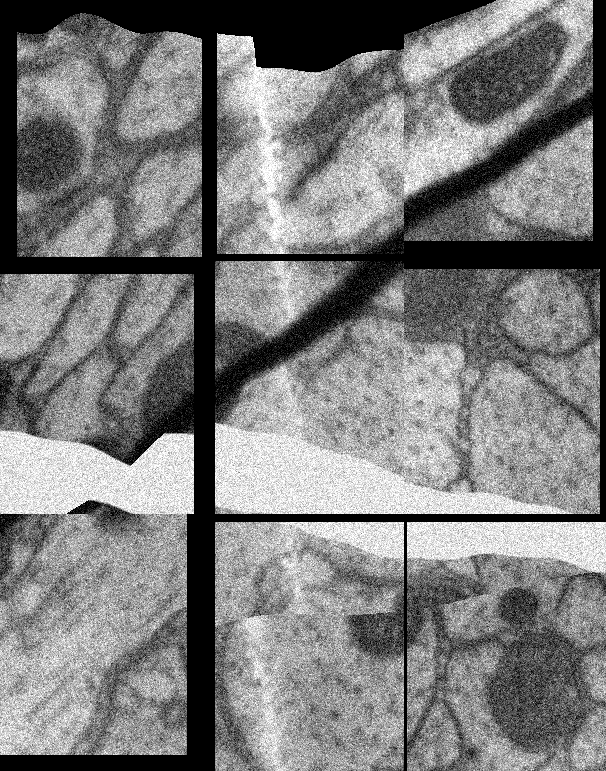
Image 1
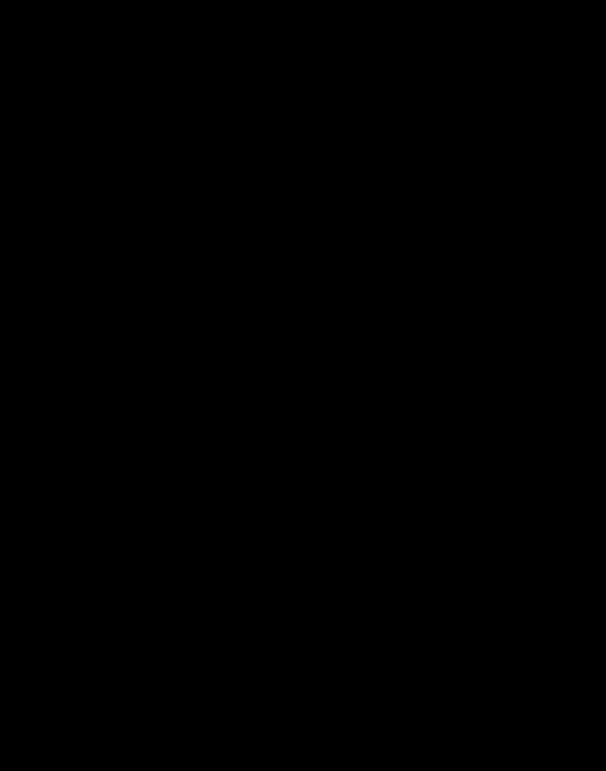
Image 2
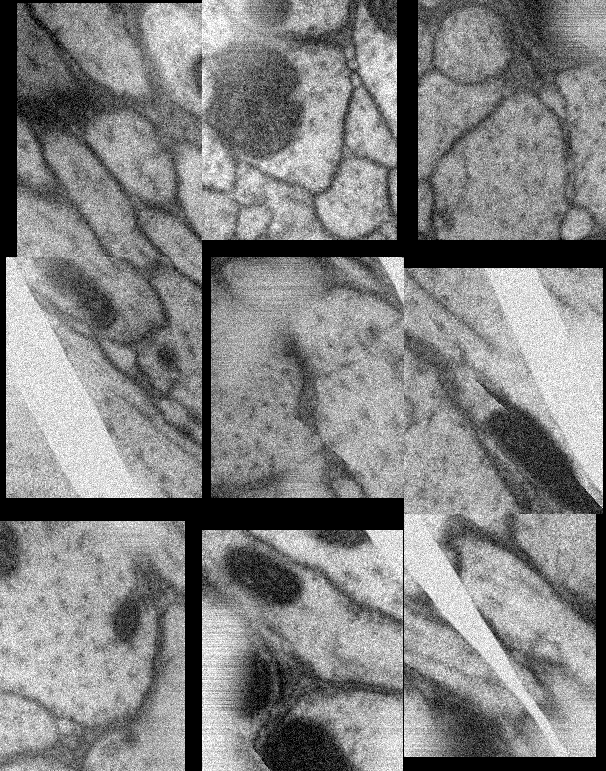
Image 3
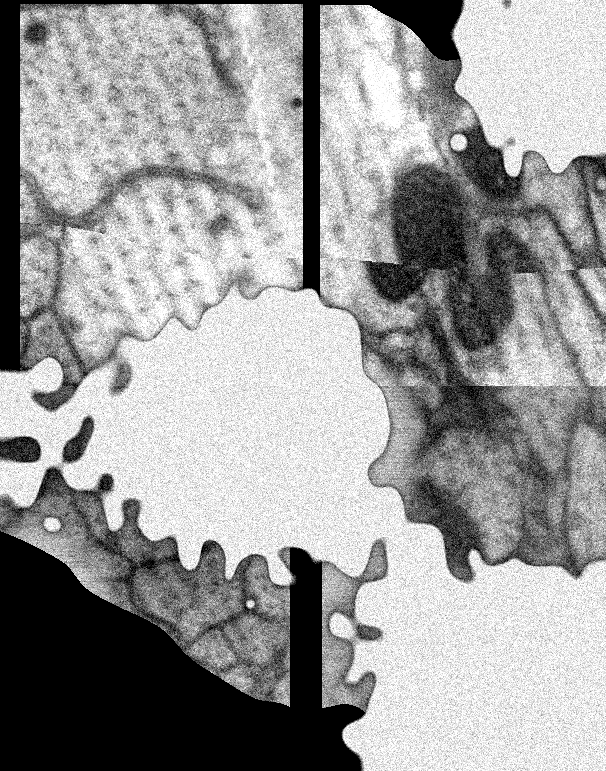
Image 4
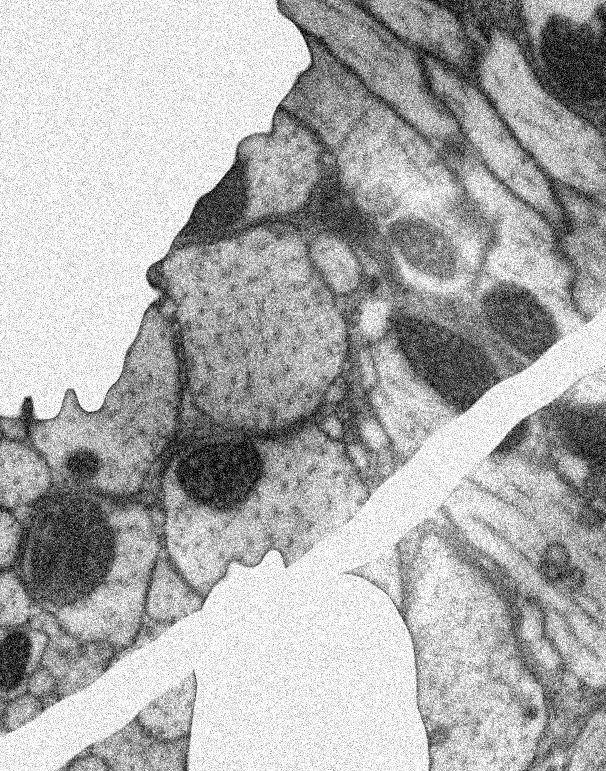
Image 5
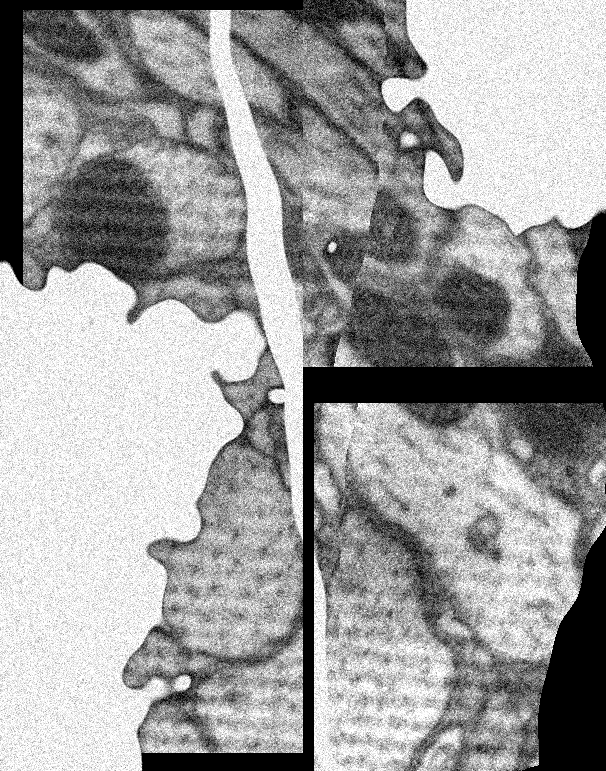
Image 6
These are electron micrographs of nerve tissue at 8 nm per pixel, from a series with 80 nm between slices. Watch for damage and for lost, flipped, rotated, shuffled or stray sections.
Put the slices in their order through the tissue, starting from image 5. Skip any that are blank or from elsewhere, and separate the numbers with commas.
5, 6, 4, 1, 3

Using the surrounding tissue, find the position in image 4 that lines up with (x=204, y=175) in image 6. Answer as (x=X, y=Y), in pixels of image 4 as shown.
(x=510, y=480)

